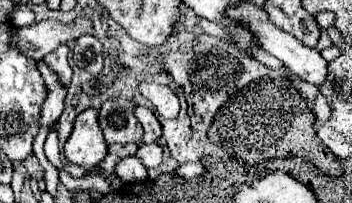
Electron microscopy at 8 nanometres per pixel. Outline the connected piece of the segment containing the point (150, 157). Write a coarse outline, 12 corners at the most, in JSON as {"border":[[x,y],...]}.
{"border":[[140,145],[136,157],[146,169],[162,163],[162,147]]}

